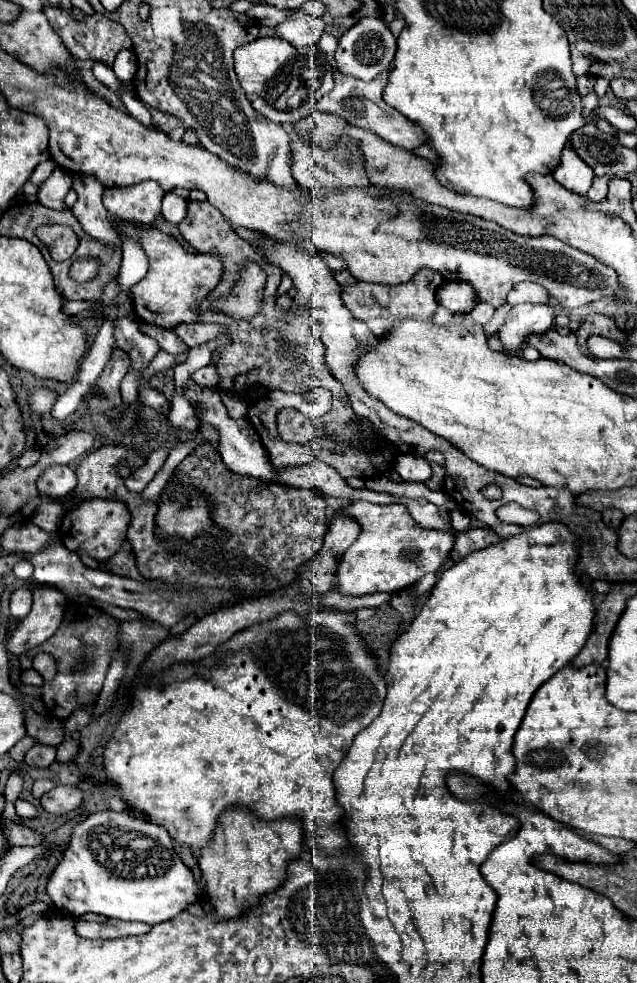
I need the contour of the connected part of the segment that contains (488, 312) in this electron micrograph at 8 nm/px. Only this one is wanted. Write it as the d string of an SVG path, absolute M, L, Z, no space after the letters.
M477 303L476 307L469 313L478 325L484 325L492 318L494 314L494 307L488 303Z

